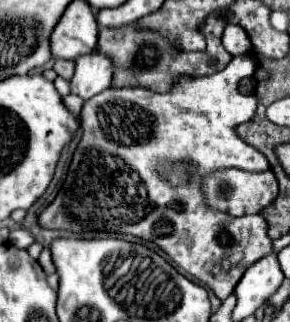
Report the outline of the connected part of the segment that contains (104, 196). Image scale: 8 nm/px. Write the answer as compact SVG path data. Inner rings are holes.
M233 23L226 24L221 40L224 48L234 57L224 70L214 72L212 76L204 78L184 76L168 94L152 92L140 86L108 88L102 94L96 94L94 98L84 102L82 140L76 148L74 162L64 180L64 186L60 188L54 202L46 206L46 210L40 214L40 224L44 228L72 230L82 236L94 232L108 232L108 234L132 234L144 240L152 240L168 254L168 258L174 262L178 270L212 288L220 300L226 300L234 292L234 286L240 282L244 270L252 266L252 262L272 252L272 240L266 234L266 220L262 216L234 218L230 214L214 210L206 206L204 192L200 188L200 178L206 176L208 172L216 172L222 168L240 168L240 170L270 168L268 158L262 152L258 152L254 146L246 144L236 134L236 126L252 120L258 106L258 96L240 94L238 82L253 75L258 80L264 80L268 72L256 70L256 62L251 55L248 55L251 41L243 28ZM178 162L192 164L194 178L186 184L172 186L166 178L166 172L170 172L172 166Z

